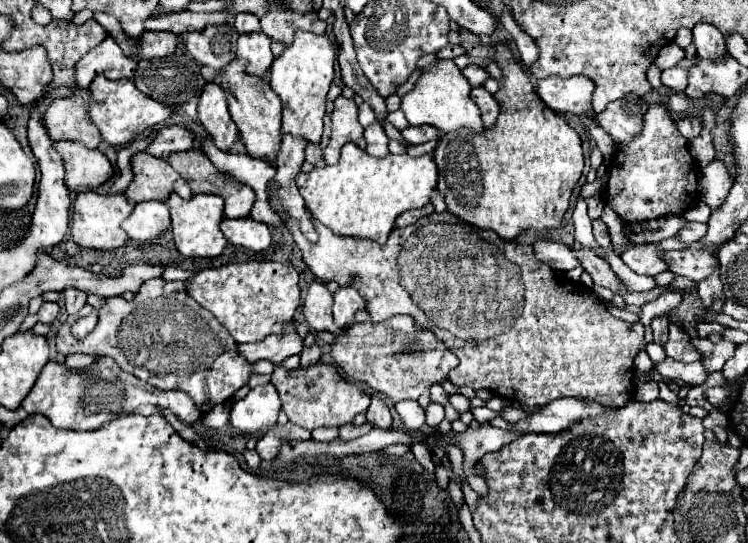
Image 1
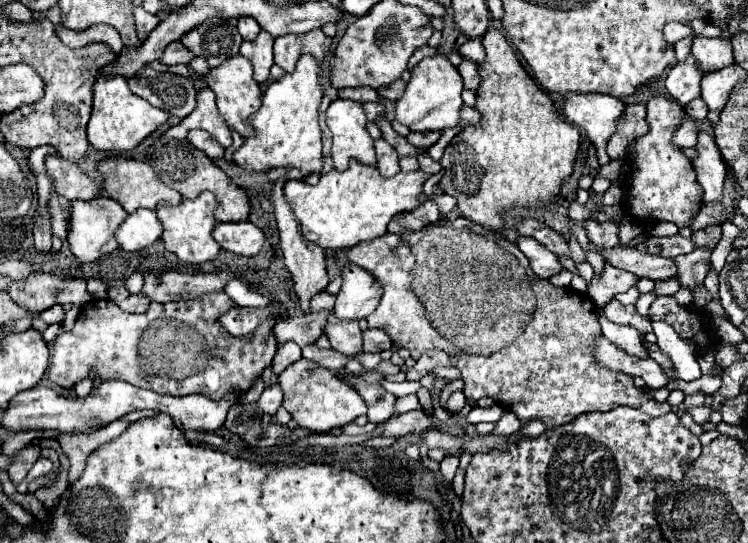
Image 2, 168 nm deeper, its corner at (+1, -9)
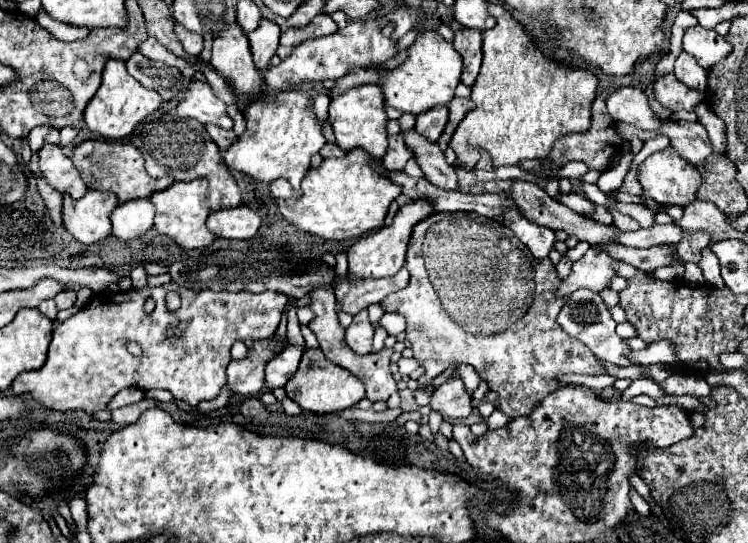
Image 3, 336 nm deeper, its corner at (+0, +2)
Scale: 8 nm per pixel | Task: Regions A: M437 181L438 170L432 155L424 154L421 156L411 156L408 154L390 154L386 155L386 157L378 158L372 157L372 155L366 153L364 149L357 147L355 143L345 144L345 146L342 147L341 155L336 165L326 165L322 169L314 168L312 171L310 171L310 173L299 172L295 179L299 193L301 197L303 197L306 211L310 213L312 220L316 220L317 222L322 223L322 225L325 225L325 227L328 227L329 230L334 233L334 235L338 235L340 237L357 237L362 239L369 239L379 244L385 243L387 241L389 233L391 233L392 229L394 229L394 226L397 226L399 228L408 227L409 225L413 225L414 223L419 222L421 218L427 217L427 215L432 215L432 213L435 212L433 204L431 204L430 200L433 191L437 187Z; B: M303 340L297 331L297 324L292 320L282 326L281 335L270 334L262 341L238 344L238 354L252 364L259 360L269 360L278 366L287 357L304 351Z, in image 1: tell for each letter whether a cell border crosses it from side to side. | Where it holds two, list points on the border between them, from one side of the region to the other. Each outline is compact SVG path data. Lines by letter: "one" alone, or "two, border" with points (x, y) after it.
A: two, border (429, 202), (423, 206), (405, 210), (394, 221), (395, 225)
B: one

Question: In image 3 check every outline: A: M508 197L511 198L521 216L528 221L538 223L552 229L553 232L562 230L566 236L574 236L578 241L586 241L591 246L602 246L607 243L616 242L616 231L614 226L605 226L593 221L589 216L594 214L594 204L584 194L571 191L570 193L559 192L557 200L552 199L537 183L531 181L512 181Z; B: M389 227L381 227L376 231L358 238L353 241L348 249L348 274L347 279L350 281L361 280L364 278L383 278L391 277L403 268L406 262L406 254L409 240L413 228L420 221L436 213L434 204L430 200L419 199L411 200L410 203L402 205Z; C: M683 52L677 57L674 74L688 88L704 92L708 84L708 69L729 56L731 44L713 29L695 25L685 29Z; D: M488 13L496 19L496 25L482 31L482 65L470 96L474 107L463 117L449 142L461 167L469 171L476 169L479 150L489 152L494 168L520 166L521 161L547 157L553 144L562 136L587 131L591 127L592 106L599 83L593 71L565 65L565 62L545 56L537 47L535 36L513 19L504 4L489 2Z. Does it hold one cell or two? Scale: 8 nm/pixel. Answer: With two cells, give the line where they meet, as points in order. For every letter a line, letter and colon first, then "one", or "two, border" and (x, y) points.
A: two, border (555, 200), (572, 209), (588, 217)
B: one
C: two, border (683, 52), (691, 55), (707, 70)
D: one

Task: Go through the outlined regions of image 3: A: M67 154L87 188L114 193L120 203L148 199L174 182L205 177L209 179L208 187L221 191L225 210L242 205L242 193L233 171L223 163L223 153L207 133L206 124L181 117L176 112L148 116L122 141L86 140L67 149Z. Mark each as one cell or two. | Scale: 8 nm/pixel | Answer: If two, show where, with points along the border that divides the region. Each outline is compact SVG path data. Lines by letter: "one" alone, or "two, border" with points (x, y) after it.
A: two, border (121, 141), (130, 142), (141, 153), (144, 168), (151, 176), (167, 175), (174, 181)

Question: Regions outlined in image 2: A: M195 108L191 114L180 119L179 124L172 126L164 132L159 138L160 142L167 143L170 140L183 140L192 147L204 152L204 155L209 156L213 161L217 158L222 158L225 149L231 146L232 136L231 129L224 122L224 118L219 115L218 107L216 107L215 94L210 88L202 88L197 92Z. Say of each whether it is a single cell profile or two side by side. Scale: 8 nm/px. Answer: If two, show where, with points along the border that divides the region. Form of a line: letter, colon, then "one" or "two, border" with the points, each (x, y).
A: two, border (185, 138), (185, 135), (194, 128), (204, 129), (217, 143), (225, 148)

